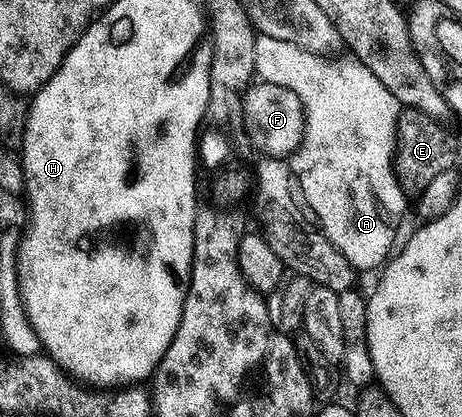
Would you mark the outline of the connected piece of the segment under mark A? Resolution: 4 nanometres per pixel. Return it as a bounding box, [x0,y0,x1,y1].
[254,34,408,272]

